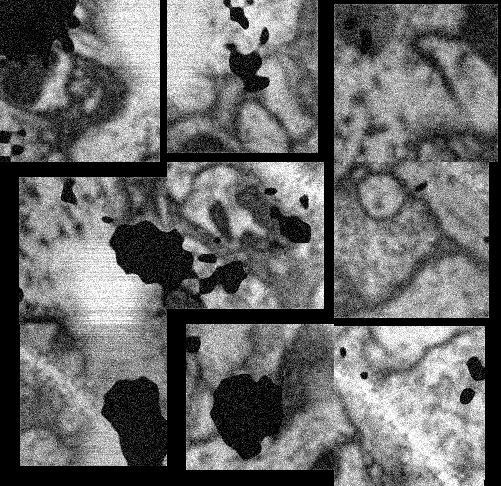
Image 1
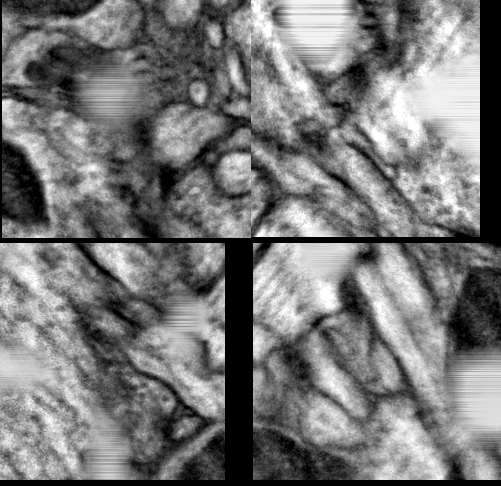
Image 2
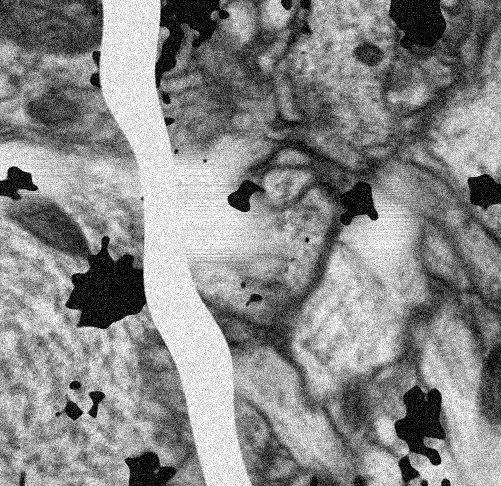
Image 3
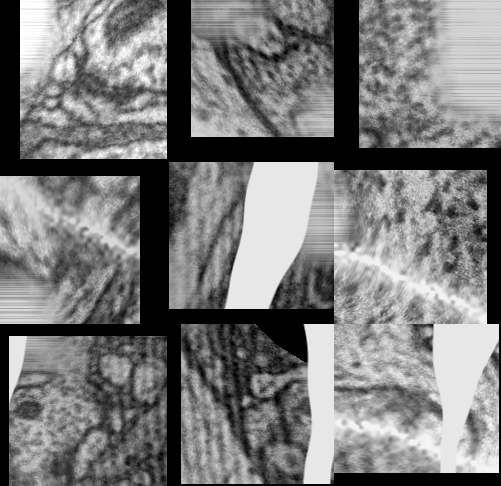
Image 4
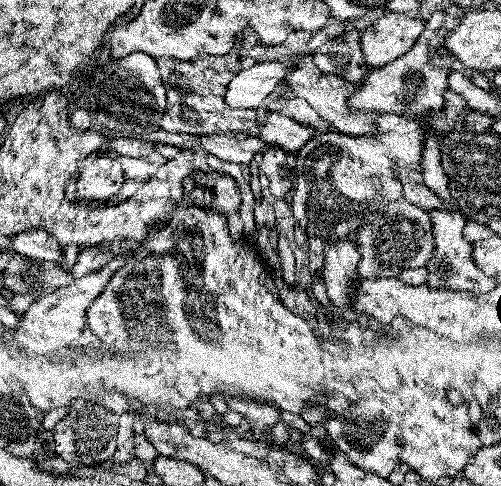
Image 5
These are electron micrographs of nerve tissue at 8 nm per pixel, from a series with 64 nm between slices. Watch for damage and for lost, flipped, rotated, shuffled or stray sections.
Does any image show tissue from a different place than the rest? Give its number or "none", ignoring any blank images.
5

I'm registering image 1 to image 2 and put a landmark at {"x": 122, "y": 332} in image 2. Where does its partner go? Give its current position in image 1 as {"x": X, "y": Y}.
{"x": 161, "y": 183}

